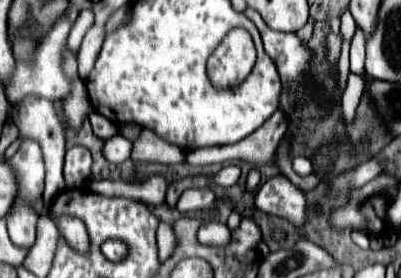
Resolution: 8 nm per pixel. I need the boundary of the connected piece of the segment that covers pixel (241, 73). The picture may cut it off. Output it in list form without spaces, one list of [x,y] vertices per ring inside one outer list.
[[[232,29],[208,59],[208,77],[216,89],[234,89],[248,77],[256,62],[256,48],[244,29]]]

